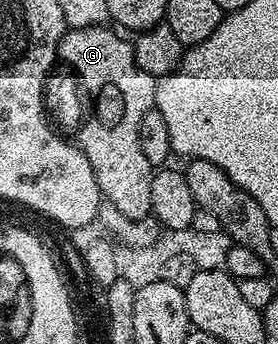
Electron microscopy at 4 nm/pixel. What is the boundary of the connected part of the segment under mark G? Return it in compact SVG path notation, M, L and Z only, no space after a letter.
M100 26L97 28L73 28L63 33L59 39L59 51L57 53L61 64L64 64L63 72L67 76L75 76L75 81L71 84L71 89L68 90L67 96L71 100L76 100L79 103L79 140L77 139L77 146L85 154L85 158L89 158L89 166L93 166L93 174L97 178L97 186L99 187L102 199L107 200L124 216L127 220L143 220L151 216L151 207L153 206L153 178L155 172L153 165L149 162L149 158L145 158L145 154L141 154L141 142L137 142L137 130L141 126L141 118L145 118L145 114L149 114L149 110L155 107L155 85L157 83L156 77L151 76L145 70L141 70L141 66L137 66L135 61L135 49L132 41L122 40L118 36L118 31L110 32L110 27Z

